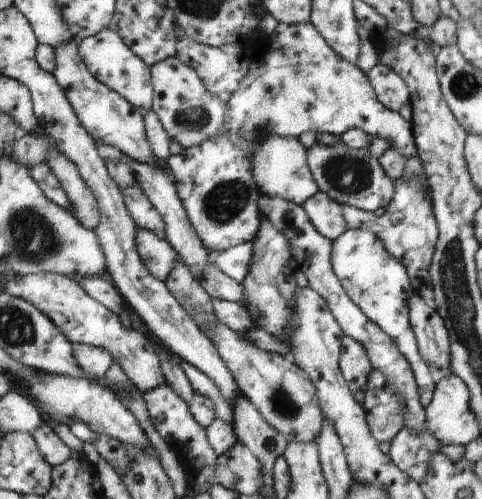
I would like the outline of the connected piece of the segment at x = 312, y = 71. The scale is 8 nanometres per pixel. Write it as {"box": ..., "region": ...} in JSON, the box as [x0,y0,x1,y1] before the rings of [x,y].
{"box":[163,22,425,252],"region":[[[311,22],[286,25],[279,23],[269,35],[266,48],[257,59],[253,59],[246,77],[242,79],[238,91],[230,97],[219,136],[206,139],[200,145],[184,148],[182,153],[171,155],[163,165],[175,182],[177,194],[181,199],[188,219],[206,249],[218,252],[228,248],[252,242],[262,222],[259,199],[262,197],[251,172],[249,162],[249,139],[260,140],[262,136],[280,136],[298,138],[305,131],[319,134],[329,133],[339,136],[347,129],[358,128],[374,138],[384,138],[390,142],[390,148],[405,159],[403,175],[408,180],[424,180],[425,171],[418,157],[411,122],[404,120],[398,112],[393,112],[378,101],[372,85],[356,64],[341,58],[318,33]]]}

